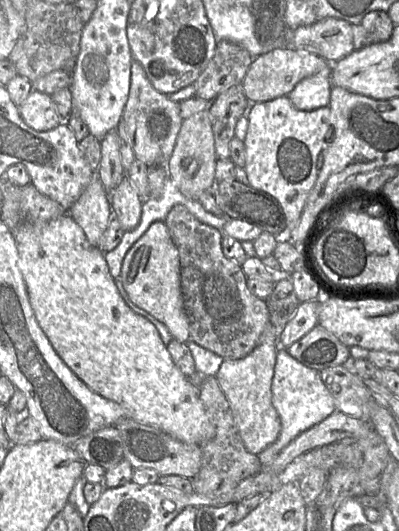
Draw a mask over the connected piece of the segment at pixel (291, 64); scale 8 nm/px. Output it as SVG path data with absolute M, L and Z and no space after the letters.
M288 45L255 57L242 81L242 90L251 103L271 101L287 96L301 80L329 67L332 65L325 59Z

